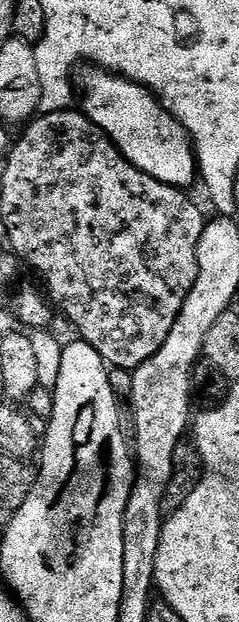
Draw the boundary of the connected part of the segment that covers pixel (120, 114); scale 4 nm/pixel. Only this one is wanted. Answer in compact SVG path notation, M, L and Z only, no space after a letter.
M97 66L83 67L77 73L76 92L82 113L118 147L132 166L173 188L189 189L189 184L196 180L194 145L185 126L154 93L136 81Z

